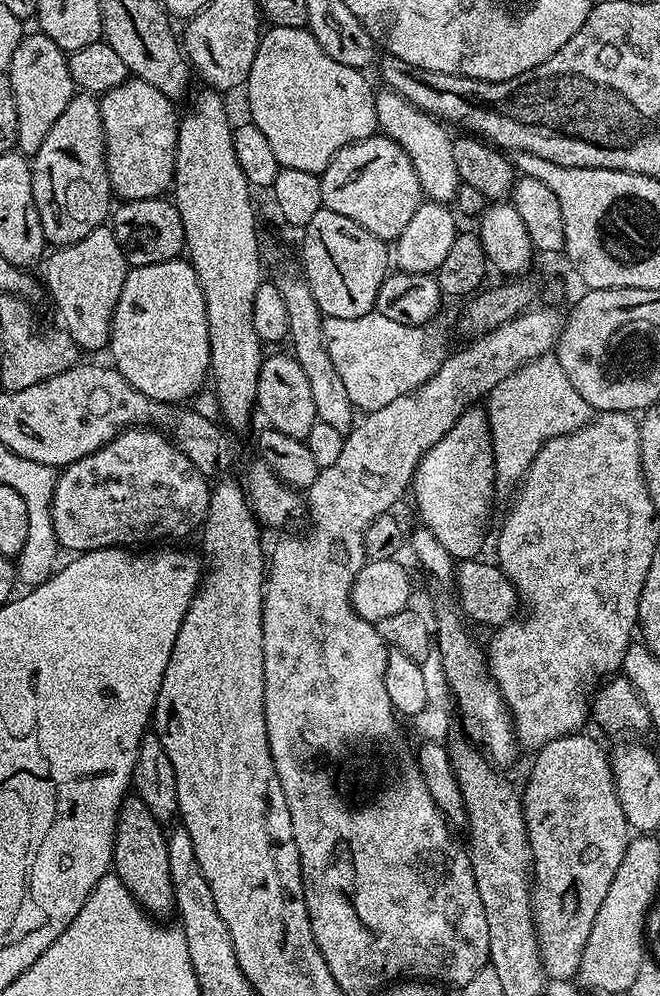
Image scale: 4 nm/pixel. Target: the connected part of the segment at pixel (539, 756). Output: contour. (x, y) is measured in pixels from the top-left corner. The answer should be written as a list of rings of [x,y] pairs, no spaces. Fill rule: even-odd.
[[[585,734],[574,736],[563,736],[546,746],[542,746],[535,753],[532,760],[532,769],[528,772],[528,781],[522,788],[522,807],[524,809],[524,826],[528,831],[528,845],[532,851],[532,870],[534,877],[532,886],[532,906],[534,909],[534,919],[536,922],[536,937],[540,947],[540,960],[544,963],[545,977],[556,980],[568,980],[577,975],[582,962],[582,954],[586,950],[586,938],[590,938],[590,926],[594,926],[594,918],[598,915],[598,910],[602,906],[602,898],[606,898],[606,890],[610,890],[610,882],[614,882],[614,874],[622,866],[622,858],[628,849],[630,839],[630,829],[626,822],[626,814],[622,812],[622,802],[618,802],[616,793],[616,783],[612,777],[612,762],[607,751],[600,749],[600,744],[596,740],[591,740]]]

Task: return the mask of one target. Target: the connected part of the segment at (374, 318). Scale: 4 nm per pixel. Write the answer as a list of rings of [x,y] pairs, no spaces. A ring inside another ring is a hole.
[[[375,310],[362,314],[362,318],[324,317],[324,341],[330,362],[334,362],[346,385],[353,409],[361,408],[364,414],[382,410],[382,406],[402,398],[402,394],[410,394],[438,371],[446,352],[440,349],[440,340],[430,329],[394,322]]]

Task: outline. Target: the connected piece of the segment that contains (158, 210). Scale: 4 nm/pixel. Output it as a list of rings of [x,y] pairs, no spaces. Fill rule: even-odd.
[[[168,198],[130,200],[119,205],[110,216],[110,227],[122,254],[132,268],[175,260],[185,251],[184,227],[175,203]]]

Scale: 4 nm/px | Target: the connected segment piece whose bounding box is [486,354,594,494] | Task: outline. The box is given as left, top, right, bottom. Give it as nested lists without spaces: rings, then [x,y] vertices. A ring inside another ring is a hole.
[[[552,354],[529,360],[514,374],[510,374],[510,378],[506,378],[493,392],[489,392],[486,397],[486,411],[492,431],[493,462],[496,469],[495,491],[500,494],[508,491],[511,493],[518,482],[523,481],[524,473],[534,462],[538,450],[542,450],[548,440],[584,427],[594,416],[594,409],[584,401],[582,394],[578,394],[578,390],[574,390],[574,386],[570,386],[570,378],[566,378],[562,366]]]

